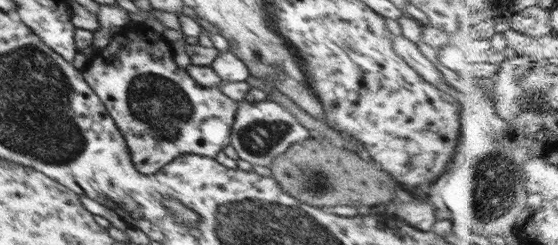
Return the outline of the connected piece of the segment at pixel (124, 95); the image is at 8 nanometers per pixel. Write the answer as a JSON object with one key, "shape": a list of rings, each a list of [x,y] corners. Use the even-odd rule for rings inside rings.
{"shape":[[[134,22],[128,25],[128,31],[124,29],[124,33],[114,30],[106,51],[108,53],[104,53],[104,59],[110,57],[110,63],[106,63],[106,67],[88,67],[82,75],[94,93],[100,97],[110,117],[116,121],[122,137],[128,141],[132,161],[142,175],[154,175],[154,171],[158,171],[162,165],[170,163],[178,155],[196,154],[215,158],[226,146],[230,146],[231,127],[238,101],[230,99],[222,87],[198,85],[186,70],[174,61],[176,49],[164,40],[162,34],[152,28],[148,29],[148,47],[144,51],[144,24]]]}

